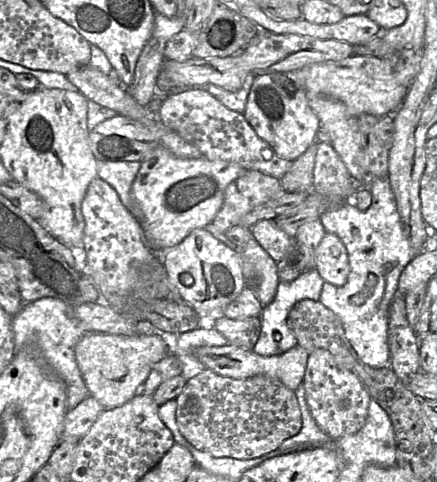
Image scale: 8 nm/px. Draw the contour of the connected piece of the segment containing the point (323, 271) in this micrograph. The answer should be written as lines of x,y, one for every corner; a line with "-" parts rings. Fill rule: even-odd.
325,233
315,252
315,266
324,282
343,286
350,273
347,250
338,236

